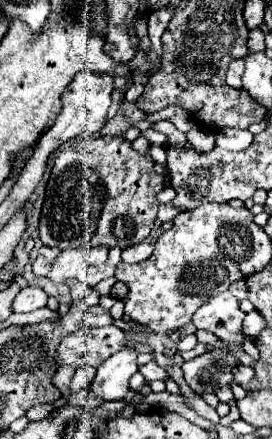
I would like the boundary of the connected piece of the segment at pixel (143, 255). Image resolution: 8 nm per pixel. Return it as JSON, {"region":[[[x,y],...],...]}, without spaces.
{"region":[[[143,241],[143,243],[137,243],[137,245],[129,247],[129,249],[125,249],[123,255],[121,255],[121,259],[123,259],[125,263],[141,263],[141,261],[145,261],[151,253],[153,253],[153,245],[147,243],[147,241]]]}

